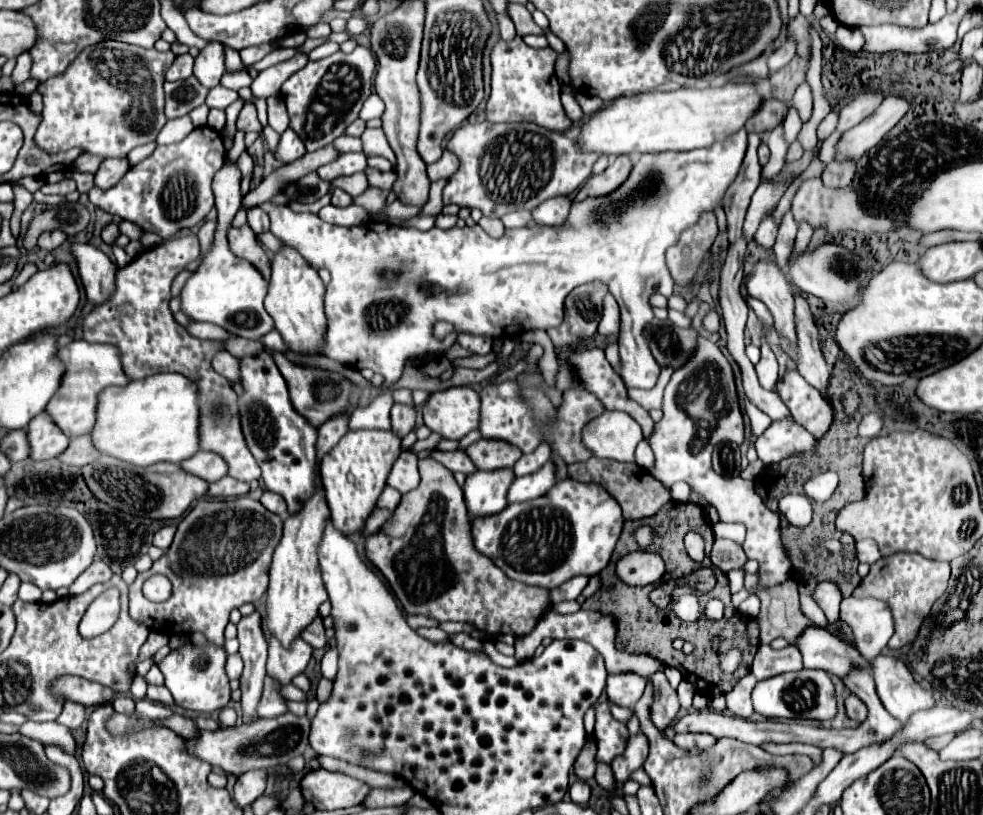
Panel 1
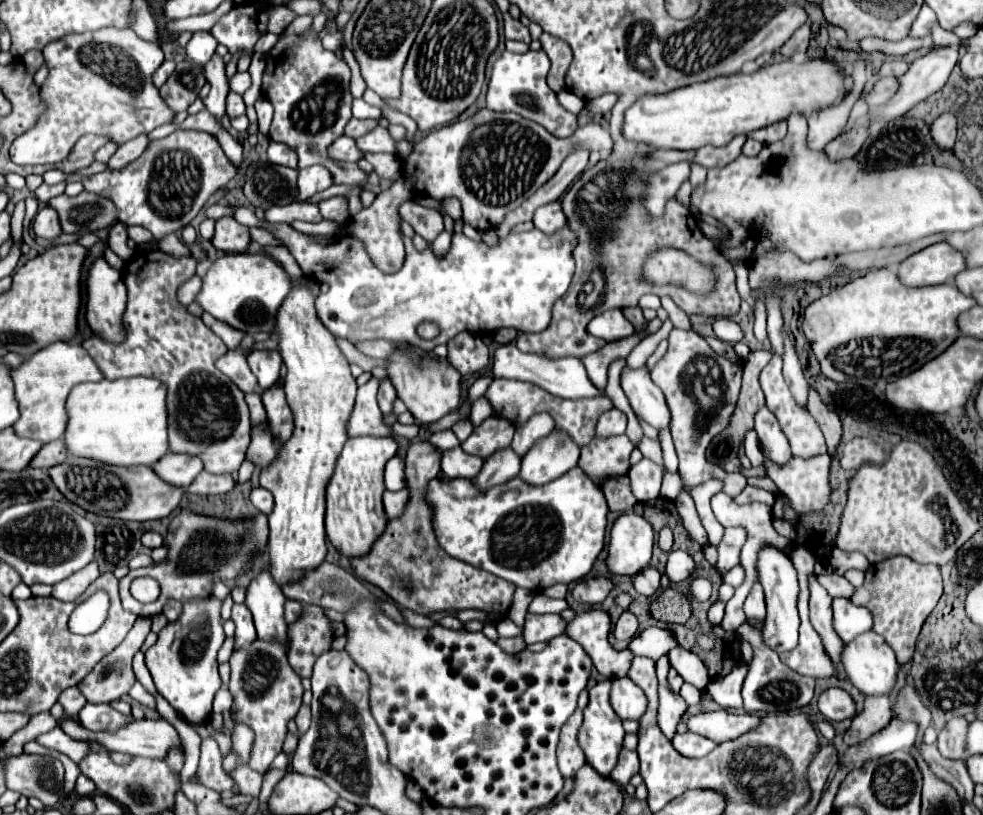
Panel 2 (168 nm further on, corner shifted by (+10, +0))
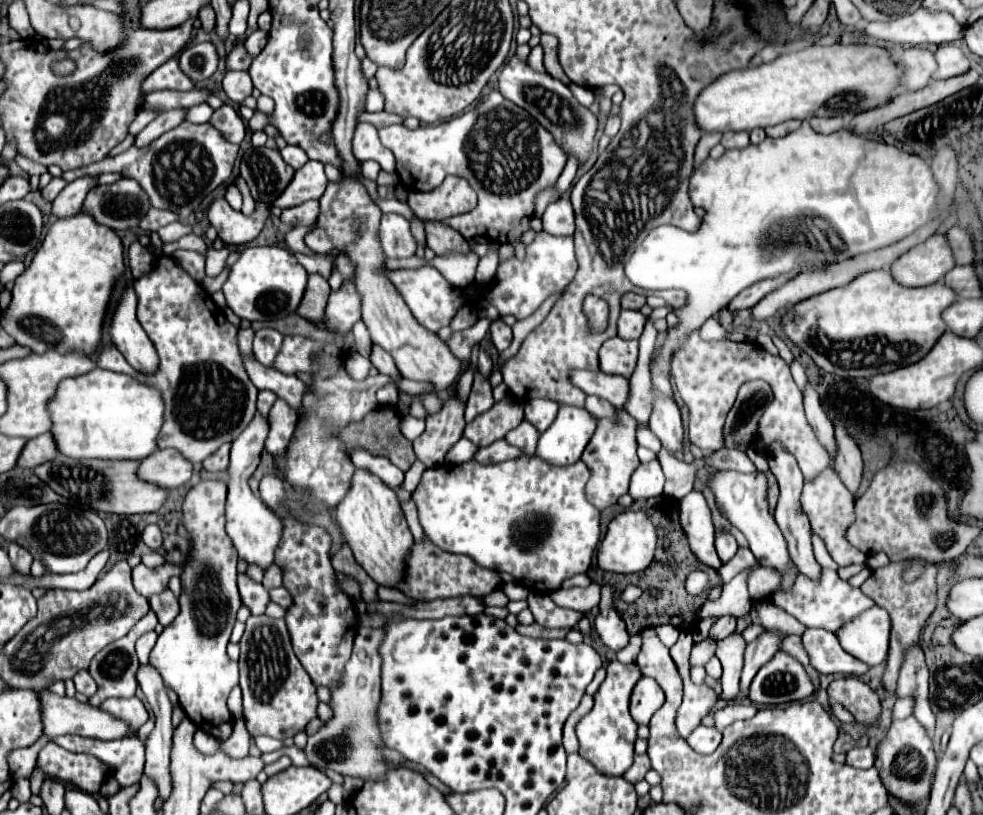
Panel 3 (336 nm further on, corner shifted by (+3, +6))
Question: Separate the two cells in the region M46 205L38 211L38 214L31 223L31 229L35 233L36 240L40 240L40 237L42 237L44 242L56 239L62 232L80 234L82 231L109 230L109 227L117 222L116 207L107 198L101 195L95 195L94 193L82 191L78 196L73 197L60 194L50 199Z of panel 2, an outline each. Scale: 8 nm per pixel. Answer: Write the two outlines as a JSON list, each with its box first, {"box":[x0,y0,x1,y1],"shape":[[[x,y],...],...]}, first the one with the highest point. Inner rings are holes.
[{"box":[46,192,117,233],"shape":[[[84,192],[69,197],[60,194],[46,204],[57,213],[64,233],[82,233],[108,229],[117,222],[117,209],[101,195]]]},{"box":[31,206,62,242],"shape":[[[45,206],[39,210],[31,224],[31,229],[35,233],[36,240],[40,240],[40,237],[42,237],[44,242],[47,242],[56,239],[62,233],[59,217],[49,206]]]}]

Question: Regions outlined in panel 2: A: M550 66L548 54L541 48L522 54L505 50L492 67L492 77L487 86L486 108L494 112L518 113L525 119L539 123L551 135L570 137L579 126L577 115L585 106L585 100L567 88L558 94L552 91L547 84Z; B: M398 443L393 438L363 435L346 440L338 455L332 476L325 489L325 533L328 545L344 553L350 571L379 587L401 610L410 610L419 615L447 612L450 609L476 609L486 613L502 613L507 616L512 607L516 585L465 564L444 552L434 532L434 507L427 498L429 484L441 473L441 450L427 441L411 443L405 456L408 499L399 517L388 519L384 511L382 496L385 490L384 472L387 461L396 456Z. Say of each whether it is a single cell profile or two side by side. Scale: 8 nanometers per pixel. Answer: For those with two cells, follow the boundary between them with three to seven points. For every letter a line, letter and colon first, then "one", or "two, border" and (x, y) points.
A: two, border (557, 94), (555, 96), (557, 100), (567, 110), (576, 115)
B: two, border (389, 519), (383, 531), (364, 554), (346, 559)

